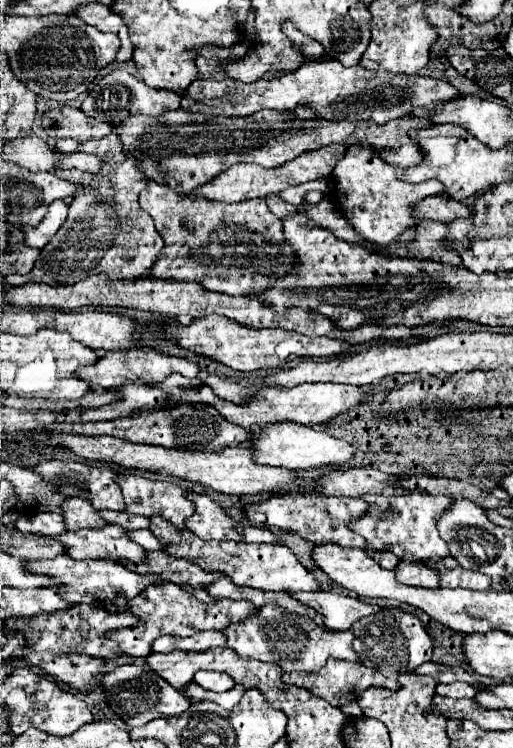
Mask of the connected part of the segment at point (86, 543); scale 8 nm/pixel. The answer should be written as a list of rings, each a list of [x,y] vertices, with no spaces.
[[[106,525],[102,529],[66,531],[56,539],[64,541],[64,547],[68,547],[68,555],[72,555],[72,559],[108,559],[140,565],[148,557],[148,551],[134,543],[124,527],[116,525]]]

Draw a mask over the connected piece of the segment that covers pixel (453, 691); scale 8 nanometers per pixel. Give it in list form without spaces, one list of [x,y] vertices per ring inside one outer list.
[[[452,683],[452,685],[438,685],[436,693],[448,697],[476,697],[476,689],[468,683]]]

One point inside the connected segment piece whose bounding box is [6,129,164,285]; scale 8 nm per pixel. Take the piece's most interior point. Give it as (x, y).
(106, 230)

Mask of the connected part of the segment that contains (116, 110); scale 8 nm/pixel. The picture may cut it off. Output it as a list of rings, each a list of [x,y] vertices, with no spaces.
[[[118,67],[110,71],[106,77],[102,77],[92,91],[82,101],[82,113],[88,117],[94,117],[96,121],[106,121],[110,125],[122,123],[130,115],[160,115],[168,109],[180,107],[180,95],[168,89],[152,89],[142,79],[136,79],[130,75],[124,67]]]

